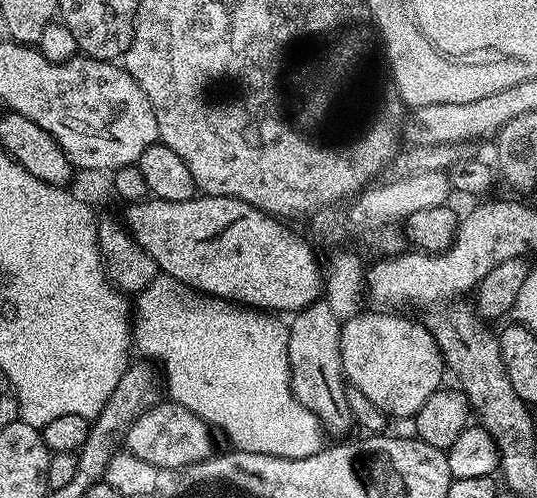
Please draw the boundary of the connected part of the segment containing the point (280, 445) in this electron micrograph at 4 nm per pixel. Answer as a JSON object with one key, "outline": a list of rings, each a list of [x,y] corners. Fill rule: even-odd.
{"outline":[[[159,273],[153,278],[151,285],[147,285],[147,289],[136,292],[135,306],[131,311],[131,343],[136,350],[138,347],[145,354],[142,356],[148,357],[153,361],[161,359],[162,364],[160,363],[160,366],[163,368],[164,382],[171,385],[172,402],[180,403],[181,406],[188,409],[191,413],[195,413],[204,423],[212,425],[216,430],[218,427],[233,442],[230,444],[236,450],[250,451],[251,453],[267,453],[268,455],[287,457],[288,459],[302,459],[303,457],[311,457],[316,451],[321,450],[323,446],[323,440],[321,440],[323,428],[317,418],[294,397],[293,390],[289,388],[289,358],[287,357],[289,329],[284,322],[281,324],[277,319],[280,318],[273,313],[242,307],[229,302],[228,299],[216,299],[214,295],[202,295],[201,292],[193,290],[186,283],[179,282],[175,277]]]}

